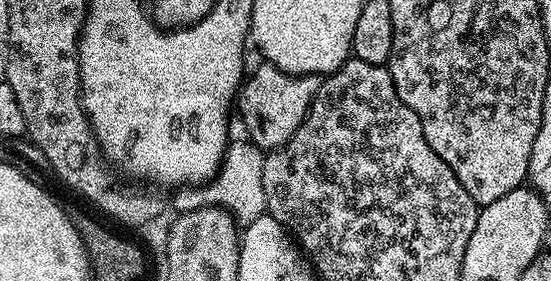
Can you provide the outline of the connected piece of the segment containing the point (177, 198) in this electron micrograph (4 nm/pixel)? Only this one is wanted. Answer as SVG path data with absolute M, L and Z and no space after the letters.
M240 137L230 140L223 162L219 166L218 174L210 182L201 185L191 185L178 188L172 195L173 211L178 214L195 211L197 208L223 207L230 212L240 226L246 227L264 216L267 209L265 201L265 187L262 184L262 170L266 159L262 148L256 146L251 140Z

